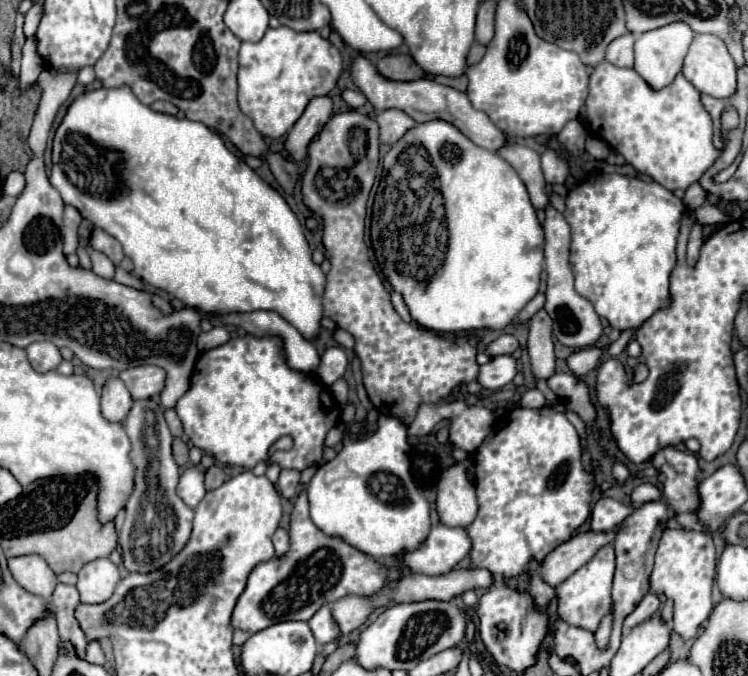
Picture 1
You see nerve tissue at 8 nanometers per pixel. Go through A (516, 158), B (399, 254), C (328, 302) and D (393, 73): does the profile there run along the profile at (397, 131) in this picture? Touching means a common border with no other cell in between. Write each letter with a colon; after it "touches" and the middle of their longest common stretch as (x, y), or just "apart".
A: apart
B: touches (403, 136)
C: touches (378, 129)
D: apart

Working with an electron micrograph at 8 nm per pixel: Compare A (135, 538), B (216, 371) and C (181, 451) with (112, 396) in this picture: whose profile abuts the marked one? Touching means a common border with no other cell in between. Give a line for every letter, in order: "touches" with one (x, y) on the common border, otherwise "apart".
A: touches (129, 412)
B: apart
C: apart

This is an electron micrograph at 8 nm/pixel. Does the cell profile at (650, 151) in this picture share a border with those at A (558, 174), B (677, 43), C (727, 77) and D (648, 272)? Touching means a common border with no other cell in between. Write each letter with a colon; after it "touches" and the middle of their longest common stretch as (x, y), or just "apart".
A: apart
B: touches (649, 84)
C: touches (691, 83)
D: touches (661, 185)

